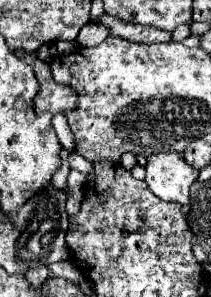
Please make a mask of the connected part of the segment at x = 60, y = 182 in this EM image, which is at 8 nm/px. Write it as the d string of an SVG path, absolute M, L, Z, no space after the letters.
M62 148L60 152L61 157L61 165L60 168L53 174L53 186L55 188L61 188L63 192L67 192L67 177L71 170L68 157L70 155L70 151Z

